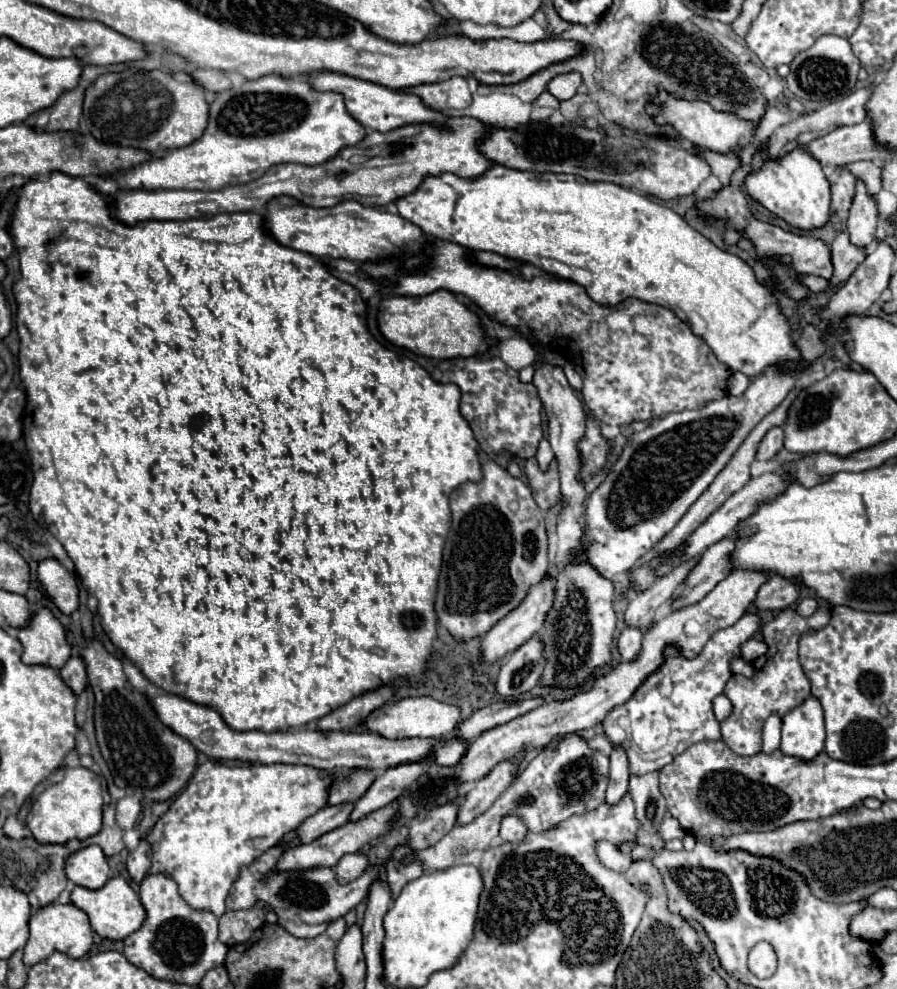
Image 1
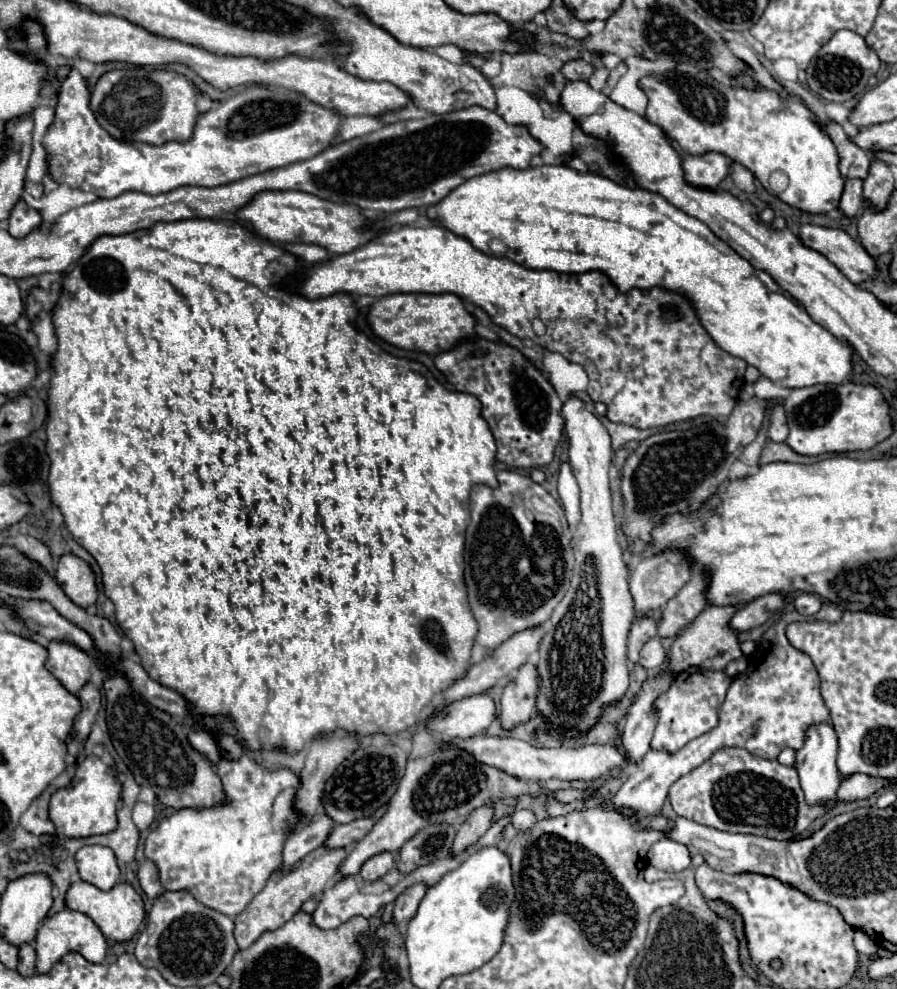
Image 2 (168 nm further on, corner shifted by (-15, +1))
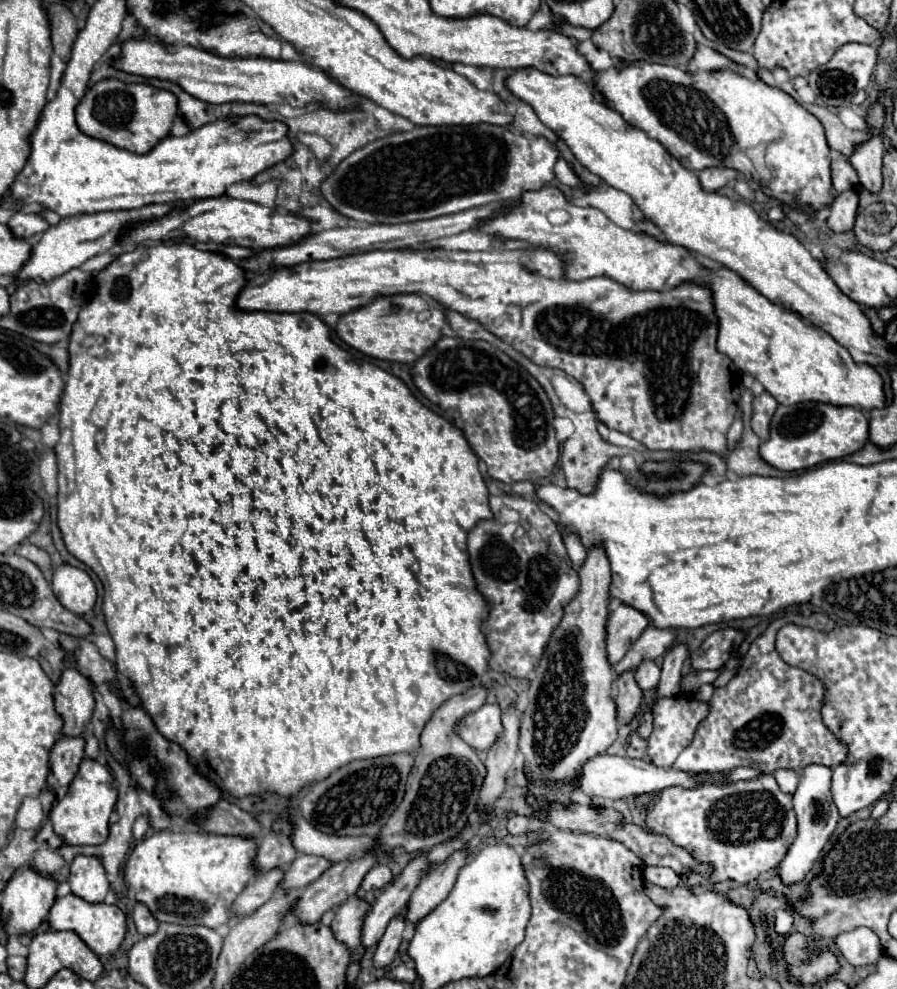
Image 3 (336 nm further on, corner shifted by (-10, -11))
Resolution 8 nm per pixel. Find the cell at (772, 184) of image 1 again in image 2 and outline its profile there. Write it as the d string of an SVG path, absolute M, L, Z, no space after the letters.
M670 71L666 75L646 75L642 77L642 91L648 97L646 119L654 125L660 125L670 139L676 139L680 149L688 155L702 155L708 151L722 153L732 161L750 169L756 179L768 189L768 175L776 169L784 171L790 179L790 185L778 197L802 211L808 213L828 213L838 207L844 179L838 171L838 153L828 137L828 133L816 123L816 115L806 107L800 97L780 95L774 89L752 89L752 87L726 87L708 73L700 71L696 75Z

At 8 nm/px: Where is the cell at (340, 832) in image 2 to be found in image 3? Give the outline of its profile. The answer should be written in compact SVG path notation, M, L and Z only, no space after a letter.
M297 855L297 859L289 865L285 879L281 883L281 889L285 893L289 891L297 891L307 887L309 883L317 881L323 871L327 871L331 865L331 861L327 861L325 857L317 857L317 855Z

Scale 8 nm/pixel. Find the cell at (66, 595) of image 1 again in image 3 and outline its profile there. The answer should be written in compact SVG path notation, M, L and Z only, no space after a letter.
M59 565L53 571L51 587L53 587L53 593L59 599L59 603L77 615L89 613L95 605L95 599L97 599L95 583L79 567Z

